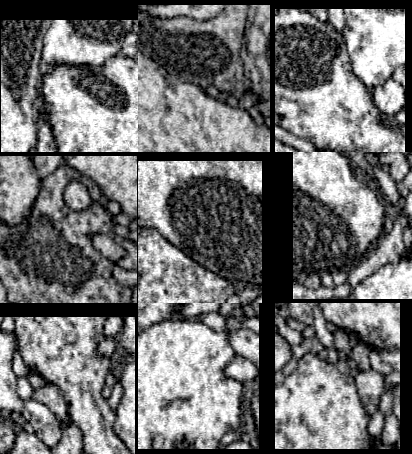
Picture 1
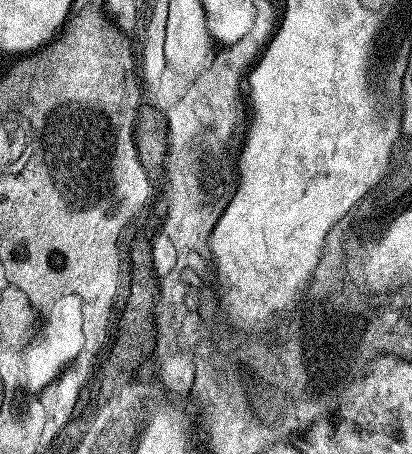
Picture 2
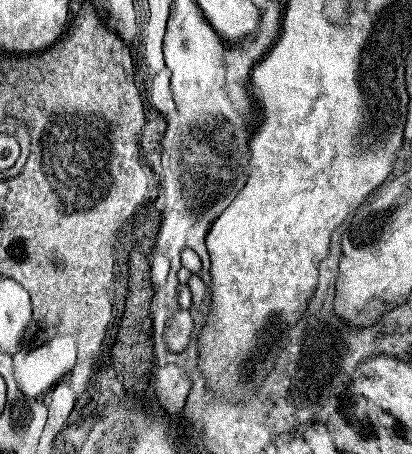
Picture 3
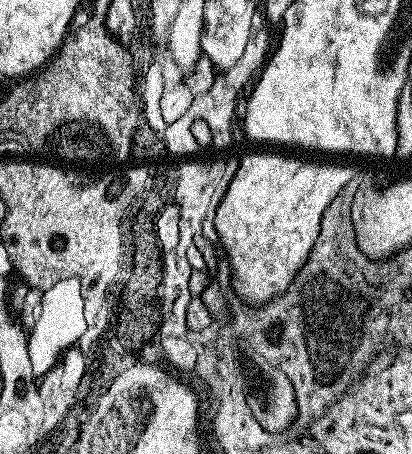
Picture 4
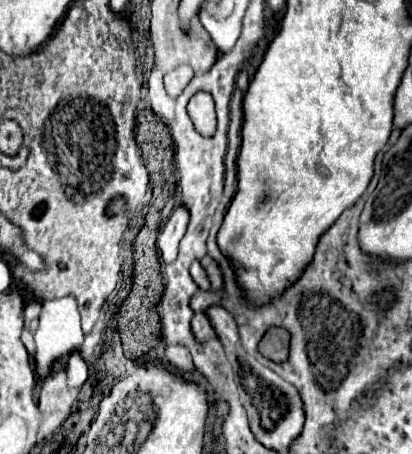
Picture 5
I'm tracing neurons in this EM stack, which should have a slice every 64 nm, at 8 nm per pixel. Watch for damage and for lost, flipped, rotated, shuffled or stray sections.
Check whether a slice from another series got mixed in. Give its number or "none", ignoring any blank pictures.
1

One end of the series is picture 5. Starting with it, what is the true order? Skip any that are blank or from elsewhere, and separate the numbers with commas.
5, 4, 2, 3

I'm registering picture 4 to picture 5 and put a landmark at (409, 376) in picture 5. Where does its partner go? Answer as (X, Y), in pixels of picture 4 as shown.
(410, 366)

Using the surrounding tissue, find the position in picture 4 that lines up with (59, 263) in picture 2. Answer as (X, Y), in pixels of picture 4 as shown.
(60, 246)

